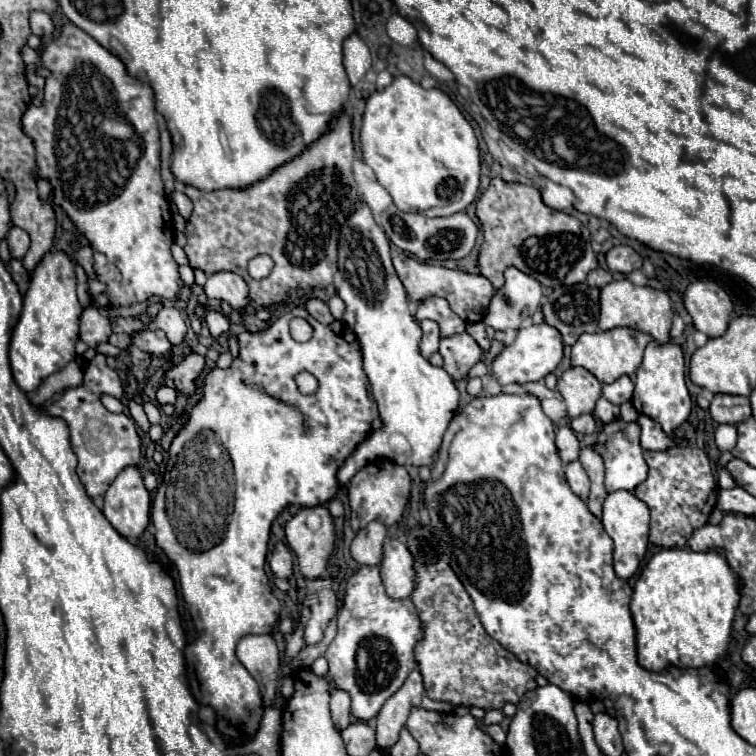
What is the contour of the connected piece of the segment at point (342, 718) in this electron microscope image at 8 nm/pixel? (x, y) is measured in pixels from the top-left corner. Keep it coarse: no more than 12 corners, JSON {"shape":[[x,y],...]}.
{"shape":[[331,692],[331,718],[337,730],[351,724],[351,698]]}

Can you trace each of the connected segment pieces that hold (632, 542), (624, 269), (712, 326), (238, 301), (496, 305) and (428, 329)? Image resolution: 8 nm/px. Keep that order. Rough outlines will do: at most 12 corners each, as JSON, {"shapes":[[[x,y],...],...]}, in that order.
{"shapes":[[[629,490],[609,492],[603,526],[619,578],[647,552],[649,508]],[[619,244],[607,252],[613,272],[629,274],[641,268],[641,258],[631,246]],[[713,280],[687,286],[685,308],[709,338],[727,330],[731,296]],[[215,272],[205,294],[235,310],[249,304],[247,284],[235,272]],[[509,266],[485,324],[519,328],[539,308],[541,284]],[[423,320],[421,354],[439,350],[439,324]]]}

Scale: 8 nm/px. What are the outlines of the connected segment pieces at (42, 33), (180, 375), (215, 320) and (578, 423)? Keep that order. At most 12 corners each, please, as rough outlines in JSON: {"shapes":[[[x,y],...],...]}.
{"shapes":[[[47,12],[31,14],[31,32],[51,38],[55,32]],[[189,352],[165,374],[175,388],[189,396],[199,376],[203,356]],[[205,312],[205,324],[213,336],[229,330],[221,312]],[[593,414],[571,420],[571,428],[577,434],[593,434]]]}

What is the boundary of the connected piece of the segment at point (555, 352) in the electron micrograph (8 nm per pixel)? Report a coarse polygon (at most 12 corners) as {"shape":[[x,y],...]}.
{"shape":[[521,328],[495,356],[501,386],[543,380],[563,360],[559,332]]}

